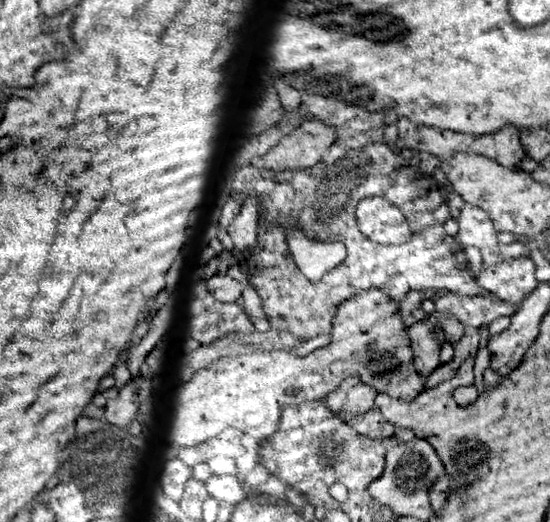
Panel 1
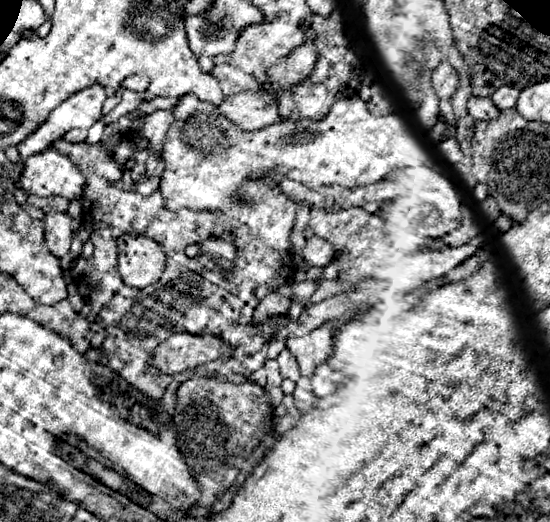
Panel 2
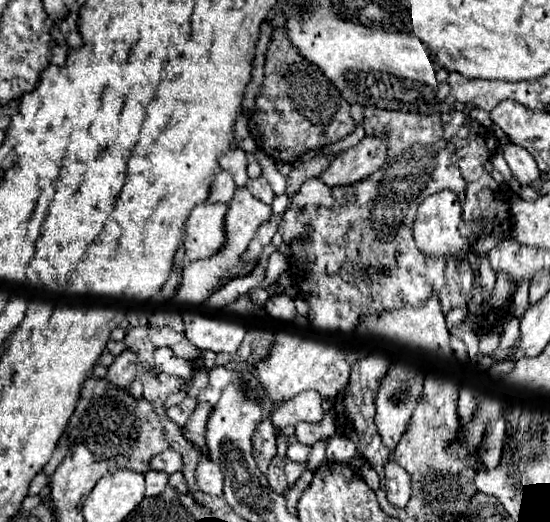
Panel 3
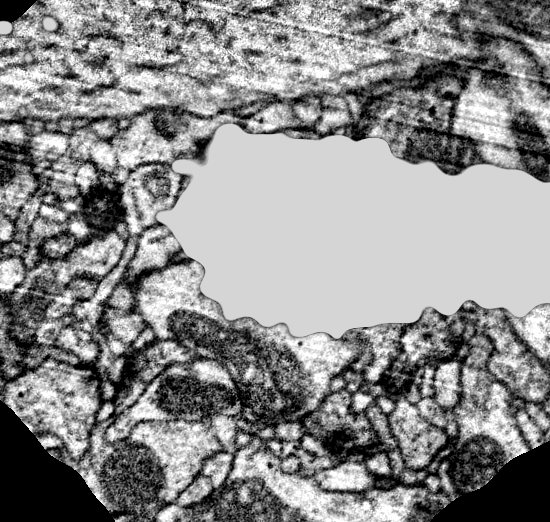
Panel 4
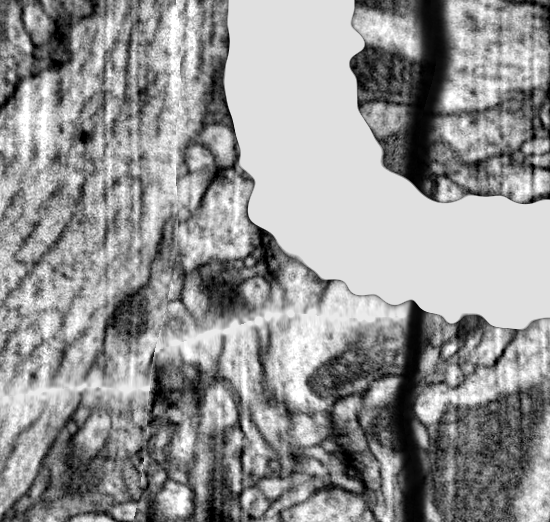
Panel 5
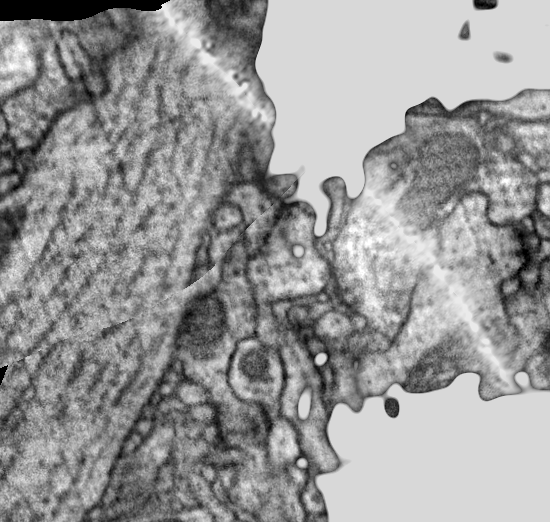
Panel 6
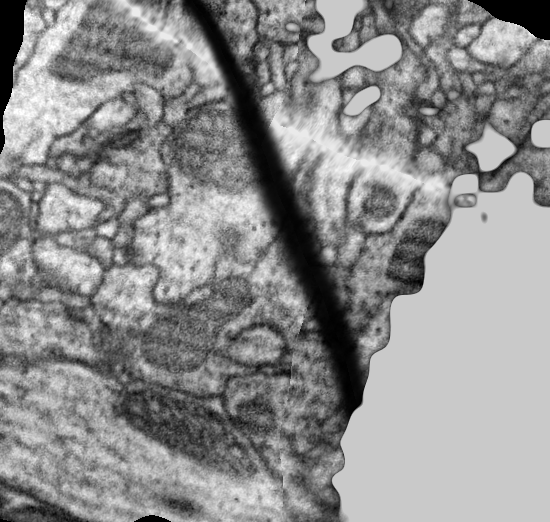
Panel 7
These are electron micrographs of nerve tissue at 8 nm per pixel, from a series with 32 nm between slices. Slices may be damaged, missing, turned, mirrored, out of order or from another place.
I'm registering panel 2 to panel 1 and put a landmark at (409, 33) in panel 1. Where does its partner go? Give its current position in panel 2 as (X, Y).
(45, 432)

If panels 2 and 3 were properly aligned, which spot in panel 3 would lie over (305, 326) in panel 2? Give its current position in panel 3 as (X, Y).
(261, 233)

